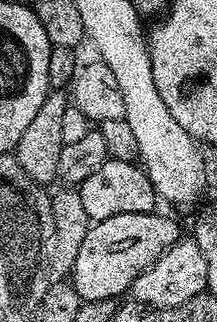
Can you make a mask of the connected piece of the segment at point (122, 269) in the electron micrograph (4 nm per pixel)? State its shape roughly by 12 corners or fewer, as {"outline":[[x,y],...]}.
{"outline":[[155,211],[88,226],[69,276],[82,302],[118,300],[180,239]]}

